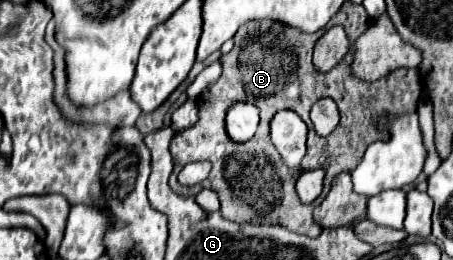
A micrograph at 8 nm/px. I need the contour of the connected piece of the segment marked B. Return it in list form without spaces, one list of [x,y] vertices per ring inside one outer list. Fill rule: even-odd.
[[[253,21],[253,23],[245,23],[237,33],[235,33],[235,47],[231,53],[221,55],[221,63],[223,63],[223,75],[219,77],[219,81],[215,85],[211,85],[207,91],[203,91],[203,95],[199,99],[199,121],[185,129],[175,133],[175,137],[171,139],[171,155],[173,155],[173,173],[169,179],[171,189],[177,195],[183,197],[191,197],[191,189],[185,189],[177,183],[177,175],[179,171],[191,163],[191,161],[211,161],[213,163],[213,191],[217,191],[219,201],[221,201],[221,215],[229,221],[235,223],[249,223],[249,221],[261,221],[263,215],[269,213],[269,225],[283,225],[295,233],[303,233],[307,237],[317,237],[321,233],[321,227],[313,221],[313,209],[321,203],[321,201],[313,201],[309,205],[303,205],[295,193],[295,175],[283,165],[277,149],[271,145],[269,139],[269,121],[271,117],[279,111],[279,109],[293,109],[295,113],[299,113],[299,117],[307,123],[309,127],[309,139],[307,139],[307,155],[303,157],[303,169],[325,169],[325,185],[323,185],[323,193],[321,197],[327,195],[329,185],[333,181],[335,175],[343,173],[343,171],[353,171],[357,167],[357,163],[361,161],[365,149],[367,149],[367,139],[365,139],[365,129],[361,127],[361,123],[357,123],[355,119],[359,119],[357,115],[375,115],[375,117],[385,117],[385,119],[393,119],[395,115],[405,115],[405,113],[413,113],[417,111],[417,101],[421,97],[421,79],[419,79],[419,71],[415,73],[415,69],[397,69],[393,73],[389,73],[387,77],[375,81],[375,83],[363,83],[355,77],[351,77],[349,73],[349,61],[343,61],[339,67],[327,71],[327,73],[319,73],[313,63],[311,63],[311,55],[313,55],[313,45],[315,41],[323,35],[325,29],[315,31],[315,33],[301,33],[293,27],[285,27],[277,21]],[[323,97],[331,97],[341,113],[341,123],[337,125],[337,129],[329,135],[329,137],[319,137],[315,133],[315,129],[311,127],[311,119],[309,119],[309,111],[311,105],[317,103]],[[245,101],[245,103],[253,103],[259,107],[261,111],[261,123],[259,129],[255,133],[255,137],[247,143],[235,143],[229,139],[227,131],[225,131],[225,117],[231,105]]]

